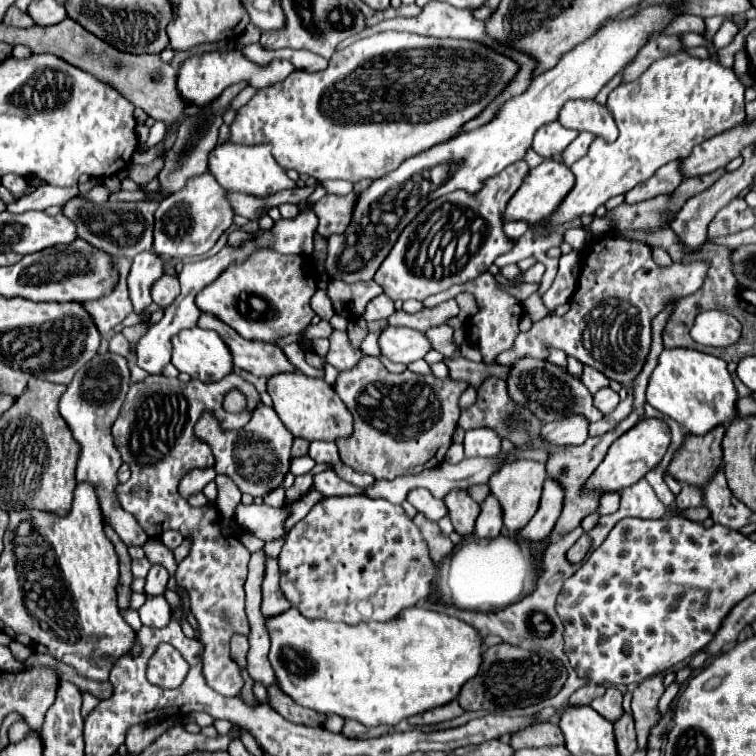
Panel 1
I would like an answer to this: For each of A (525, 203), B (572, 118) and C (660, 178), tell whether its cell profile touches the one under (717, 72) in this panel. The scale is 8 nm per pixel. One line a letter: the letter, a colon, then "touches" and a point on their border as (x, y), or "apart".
A: touches (568, 193)
B: touches (614, 122)
C: touches (653, 174)

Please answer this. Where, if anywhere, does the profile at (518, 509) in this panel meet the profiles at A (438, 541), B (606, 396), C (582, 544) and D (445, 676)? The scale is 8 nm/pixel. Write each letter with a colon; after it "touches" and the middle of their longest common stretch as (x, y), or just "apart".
A: apart
B: apart
C: apart
D: apart

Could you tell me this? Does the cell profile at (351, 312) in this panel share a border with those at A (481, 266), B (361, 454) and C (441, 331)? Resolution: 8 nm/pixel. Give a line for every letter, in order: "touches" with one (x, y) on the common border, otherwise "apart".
A: touches (379, 284)
B: apart
C: apart

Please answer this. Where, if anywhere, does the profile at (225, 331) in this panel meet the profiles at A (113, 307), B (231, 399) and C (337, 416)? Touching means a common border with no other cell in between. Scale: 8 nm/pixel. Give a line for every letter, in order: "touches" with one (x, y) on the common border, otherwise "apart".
A: apart
B: apart
C: touches (280, 372)

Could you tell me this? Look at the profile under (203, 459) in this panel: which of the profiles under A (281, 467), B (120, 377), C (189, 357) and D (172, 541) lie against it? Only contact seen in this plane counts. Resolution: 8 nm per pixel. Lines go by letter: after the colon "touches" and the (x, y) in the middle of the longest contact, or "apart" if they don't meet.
A: touches (219, 427)
B: touches (114, 423)
C: touches (212, 381)
D: touches (174, 529)

